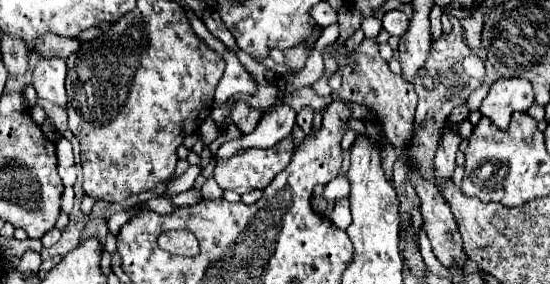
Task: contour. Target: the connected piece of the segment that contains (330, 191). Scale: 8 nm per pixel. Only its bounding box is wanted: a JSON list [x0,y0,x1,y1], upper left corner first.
[324,175,350,203]

